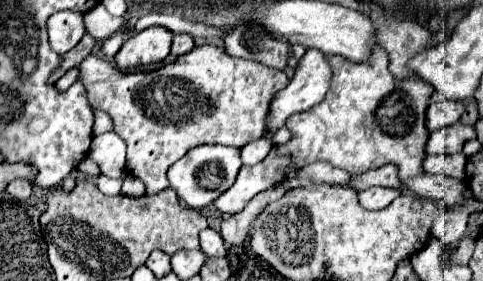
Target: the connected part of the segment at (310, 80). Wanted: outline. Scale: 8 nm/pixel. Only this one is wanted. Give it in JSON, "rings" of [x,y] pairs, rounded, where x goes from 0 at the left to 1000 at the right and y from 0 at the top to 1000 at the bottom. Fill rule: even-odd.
{"rings":[[[636,174],[631,196],[623,203],[623,217],[615,224],[611,267],[607,267],[607,281],[598,288],[598,302],[569,338],[569,352],[565,352],[565,367],[561,367],[561,402],[557,402],[557,416],[553,416],[553,466],[549,466],[545,488],[561,495],[565,473],[569,473],[578,452],[590,445],[590,423],[594,423],[598,409],[619,402],[619,395],[636,395],[636,388],[644,388],[648,374],[665,367],[669,345],[673,345],[673,331],[677,331],[677,317],[681,317],[681,288],[685,288],[685,238],[677,231],[677,203],[673,203],[669,189],[660,189],[656,174]]]}

